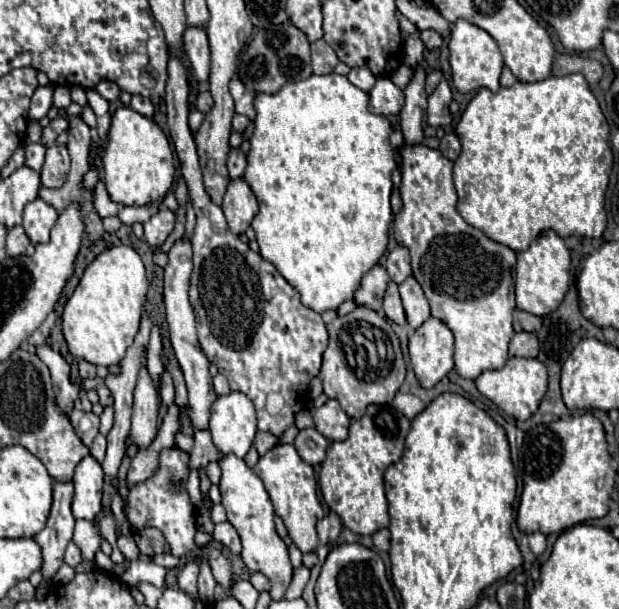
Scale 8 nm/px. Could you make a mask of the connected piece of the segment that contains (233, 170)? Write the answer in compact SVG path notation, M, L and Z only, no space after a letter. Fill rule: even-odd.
M231 149L231 153L229 153L229 161L227 161L229 177L231 177L231 179L239 179L239 177L243 177L245 167L247 167L247 159L245 159L243 151L241 151L241 149Z

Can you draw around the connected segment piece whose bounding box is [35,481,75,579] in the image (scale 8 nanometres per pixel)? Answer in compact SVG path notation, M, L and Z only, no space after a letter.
M55 481L53 485L53 507L49 513L49 521L41 533L35 535L35 541L43 551L43 567L41 573L51 579L63 563L63 553L67 543L73 537L75 517L71 513L73 499L73 483L71 481Z

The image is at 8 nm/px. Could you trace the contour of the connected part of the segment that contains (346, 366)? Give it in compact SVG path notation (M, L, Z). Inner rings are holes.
M357 307L345 317L337 317L327 325L329 347L323 353L319 379L327 397L337 399L351 419L359 419L371 403L391 403L405 379L405 361L401 355L399 339L385 317L369 307Z

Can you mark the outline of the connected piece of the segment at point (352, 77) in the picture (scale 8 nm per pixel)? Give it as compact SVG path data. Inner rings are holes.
M367 67L351 69L351 73L347 75L347 79L349 79L355 87L359 87L359 89L363 89L363 91L371 91L373 85L375 85L375 81L377 81L377 77L375 77Z

